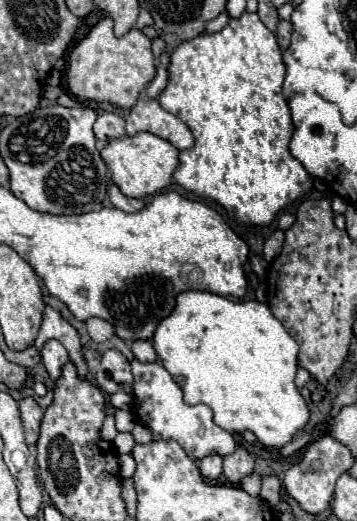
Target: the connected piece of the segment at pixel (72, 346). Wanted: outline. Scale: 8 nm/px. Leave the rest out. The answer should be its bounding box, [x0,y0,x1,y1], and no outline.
[35,290,89,378]

